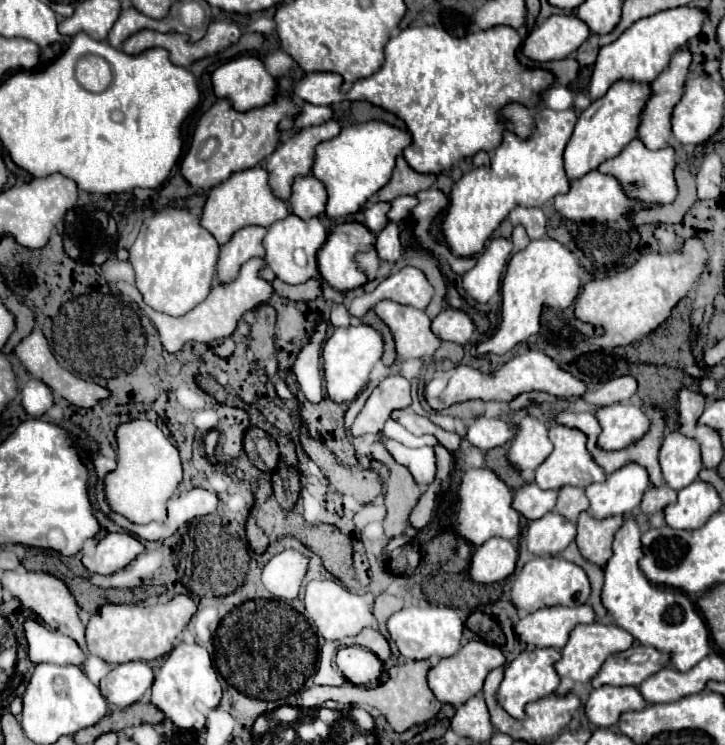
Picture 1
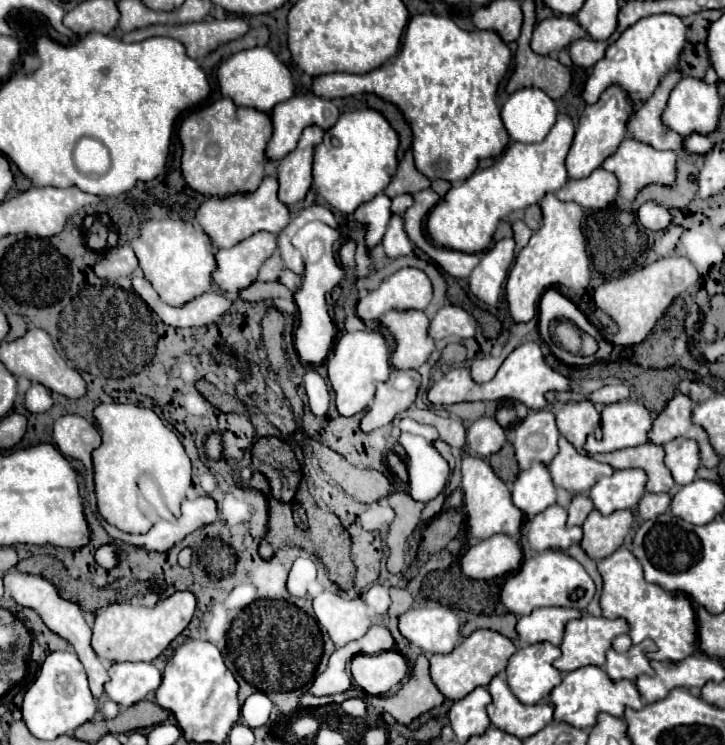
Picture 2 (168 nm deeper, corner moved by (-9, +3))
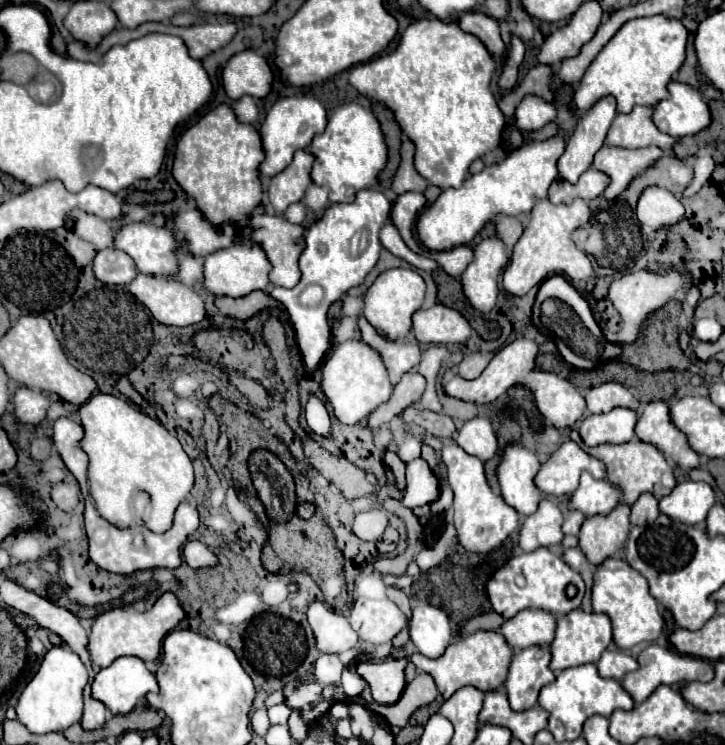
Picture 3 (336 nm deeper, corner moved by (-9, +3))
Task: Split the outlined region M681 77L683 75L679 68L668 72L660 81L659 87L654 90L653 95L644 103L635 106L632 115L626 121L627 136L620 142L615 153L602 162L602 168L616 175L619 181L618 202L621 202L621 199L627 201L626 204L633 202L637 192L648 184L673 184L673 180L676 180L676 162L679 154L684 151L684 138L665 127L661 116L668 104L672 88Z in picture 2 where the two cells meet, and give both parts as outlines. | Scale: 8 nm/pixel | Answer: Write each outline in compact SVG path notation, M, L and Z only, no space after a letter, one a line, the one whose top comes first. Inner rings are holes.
M679 68L668 72L660 81L659 87L654 90L653 95L644 103L635 106L632 115L626 121L627 136L659 151L669 150L678 154L684 151L684 138L665 127L661 118L672 88L676 86L681 77L683 75Z
M625 136L616 148L615 153L607 157L601 166L604 170L616 175L619 181L617 201L621 202L621 199L624 199L624 201L627 201L626 204L629 204L636 198L637 192L648 184L673 184L673 180L676 180L678 157L679 154L675 151L659 151L650 147L650 145L646 145L646 143L640 143L631 139L630 136Z

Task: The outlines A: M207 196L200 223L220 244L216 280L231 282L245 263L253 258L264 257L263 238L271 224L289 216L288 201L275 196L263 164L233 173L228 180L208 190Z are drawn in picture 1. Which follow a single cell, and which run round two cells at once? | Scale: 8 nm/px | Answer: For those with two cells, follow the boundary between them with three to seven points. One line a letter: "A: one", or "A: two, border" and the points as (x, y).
A: two, border (267, 227), (254, 224), (245, 225), (237, 229), (226, 242), (220, 245)

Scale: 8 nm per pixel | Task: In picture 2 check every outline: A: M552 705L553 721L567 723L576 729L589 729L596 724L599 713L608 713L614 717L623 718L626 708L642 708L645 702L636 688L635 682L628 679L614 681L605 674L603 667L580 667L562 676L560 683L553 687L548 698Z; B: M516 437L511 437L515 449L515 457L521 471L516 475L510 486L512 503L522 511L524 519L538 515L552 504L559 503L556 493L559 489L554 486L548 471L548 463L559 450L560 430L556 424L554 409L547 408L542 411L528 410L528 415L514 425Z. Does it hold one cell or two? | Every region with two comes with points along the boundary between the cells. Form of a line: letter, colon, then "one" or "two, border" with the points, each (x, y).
A: one
B: two, border (546, 466), (542, 462), (534, 460), (521, 470)

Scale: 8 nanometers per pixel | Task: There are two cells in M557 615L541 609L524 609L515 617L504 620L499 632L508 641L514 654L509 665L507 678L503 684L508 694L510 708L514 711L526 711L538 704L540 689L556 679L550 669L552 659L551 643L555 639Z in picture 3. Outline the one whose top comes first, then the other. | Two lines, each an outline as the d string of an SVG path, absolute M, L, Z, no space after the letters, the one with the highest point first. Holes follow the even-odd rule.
M524 609L519 611L515 617L504 620L499 632L508 641L508 645L513 652L518 652L525 647L539 646L550 647L552 640L555 639L557 626L557 615L550 613L550 611L543 611L541 609Z
M525 647L515 652L509 665L507 678L503 684L508 694L510 708L514 711L526 711L538 704L540 689L556 679L555 673L550 669L552 652L550 647Z

